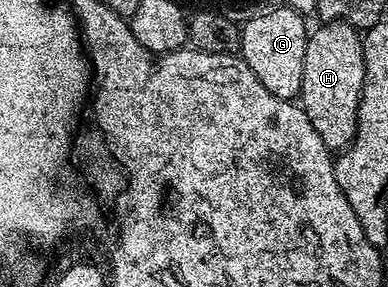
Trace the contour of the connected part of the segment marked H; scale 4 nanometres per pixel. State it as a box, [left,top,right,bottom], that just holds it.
[298,21,365,151]

